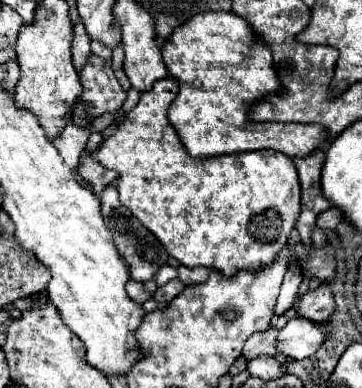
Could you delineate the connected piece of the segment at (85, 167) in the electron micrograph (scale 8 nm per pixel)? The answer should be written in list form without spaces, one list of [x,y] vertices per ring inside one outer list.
[[[94,155],[86,157],[84,161],[80,161],[80,165],[78,165],[78,173],[84,177],[84,181],[92,183],[94,193],[100,193],[100,191],[104,189],[104,185],[114,183],[114,181],[116,181],[116,177],[118,177],[114,171],[104,169],[104,167],[96,161],[96,157],[94,157]]]

